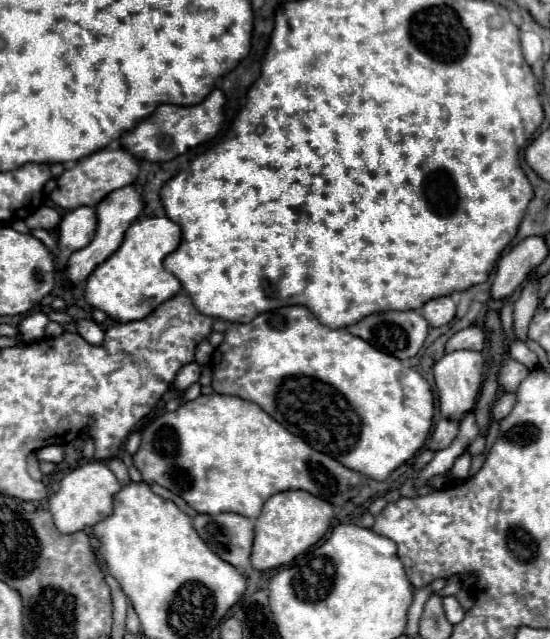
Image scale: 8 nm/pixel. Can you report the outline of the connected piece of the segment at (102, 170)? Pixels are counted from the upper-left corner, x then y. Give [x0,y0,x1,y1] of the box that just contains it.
[50,148,138,210]

